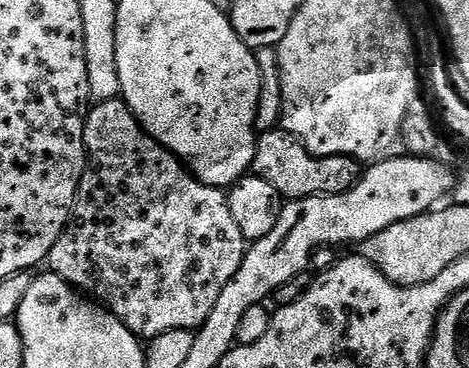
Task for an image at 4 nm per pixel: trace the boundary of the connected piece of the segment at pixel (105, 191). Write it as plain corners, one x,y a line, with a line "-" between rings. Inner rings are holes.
120,99
108,100
102,104
94,103
88,109
85,117
85,150
87,153
85,173
77,191
77,200
73,204
71,219
65,225
65,232
49,251
47,268
48,271
54,272
59,278
67,281
78,292
108,308
115,314
115,318
119,318
119,322
123,322
123,326
127,326
127,330
131,330
138,338
151,341
159,334
167,334
167,330
196,330
203,322
207,322
211,310
215,310
215,302
219,302
219,294
223,294
223,286
227,286
227,282
231,282
235,278
239,266
243,266
247,241
243,238
239,226
235,223
235,218
231,215
228,195
222,189
212,188
197,179
178,160
177,155
167,151
144,128
132,126
133,128
124,132
124,128
129,124
129,115
129,108

